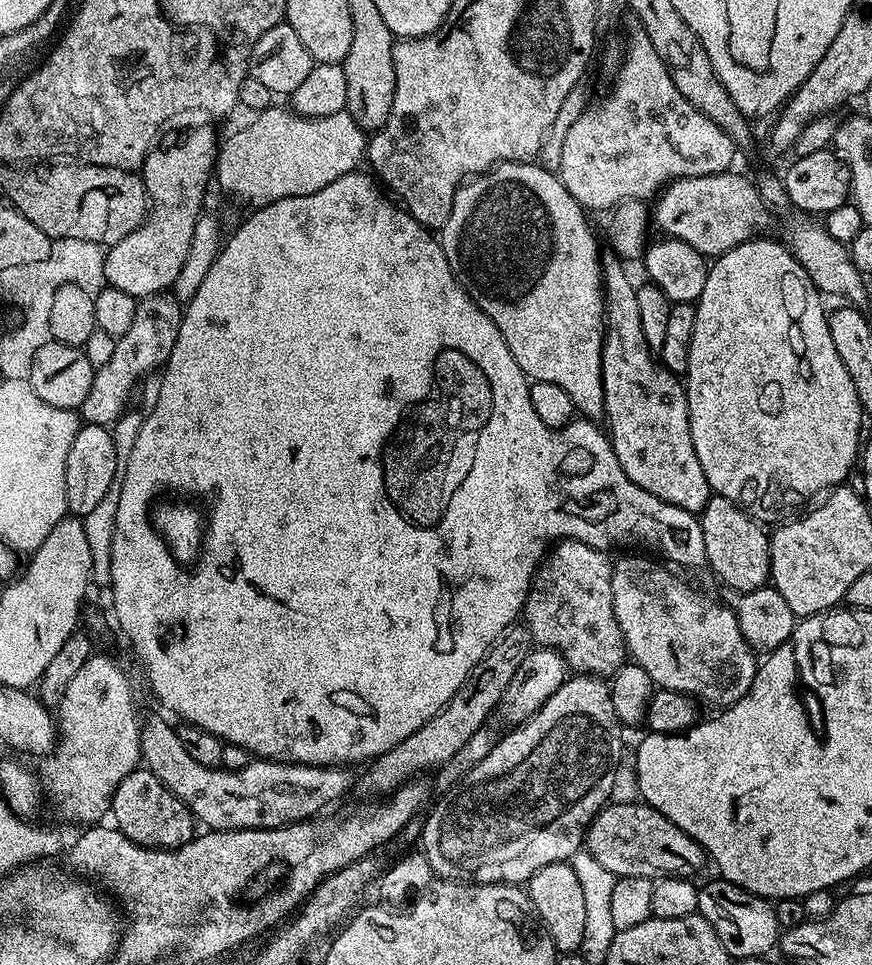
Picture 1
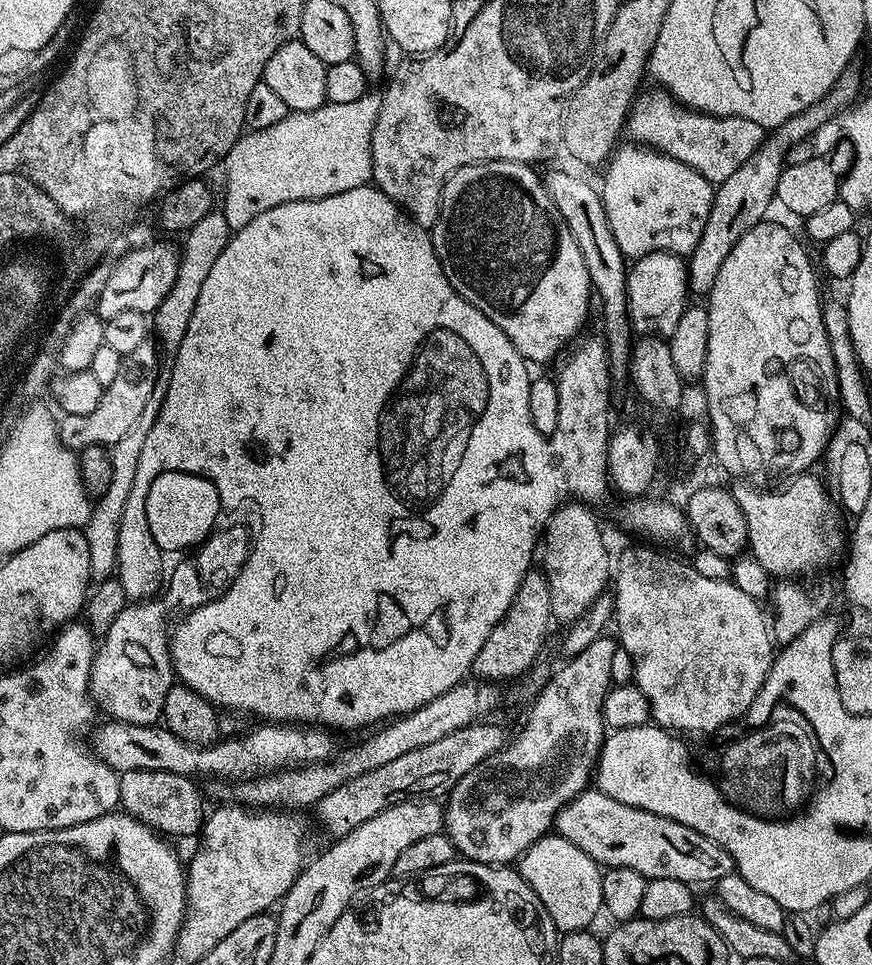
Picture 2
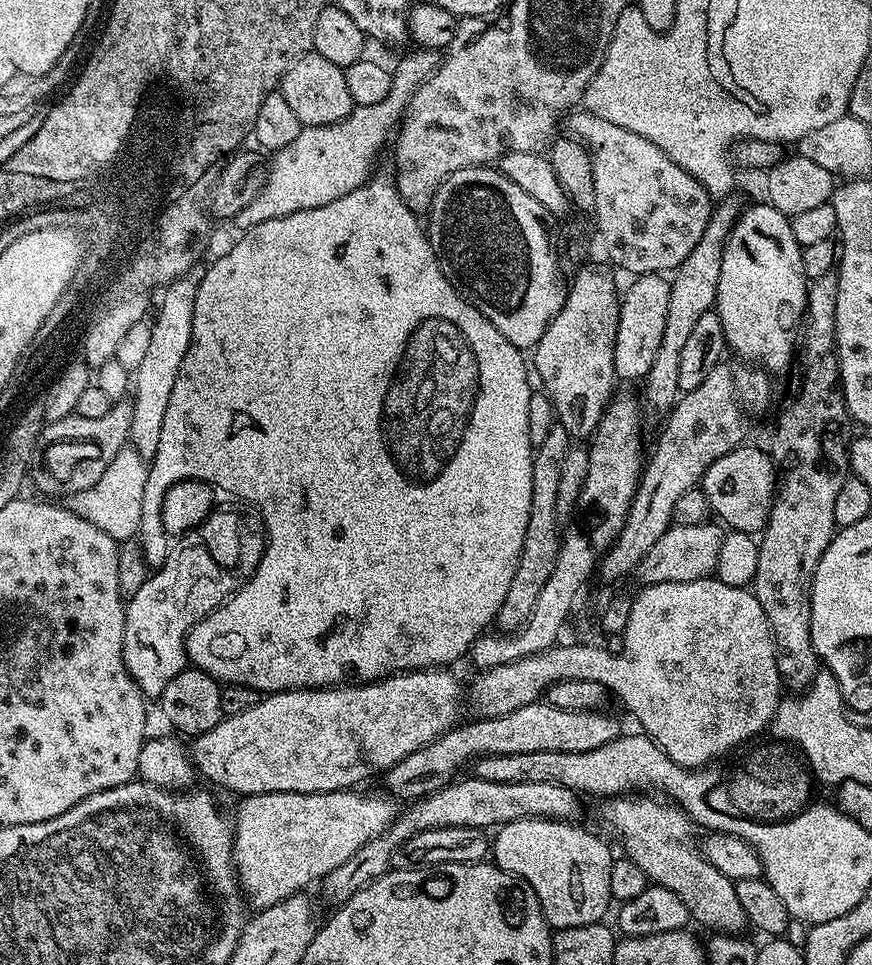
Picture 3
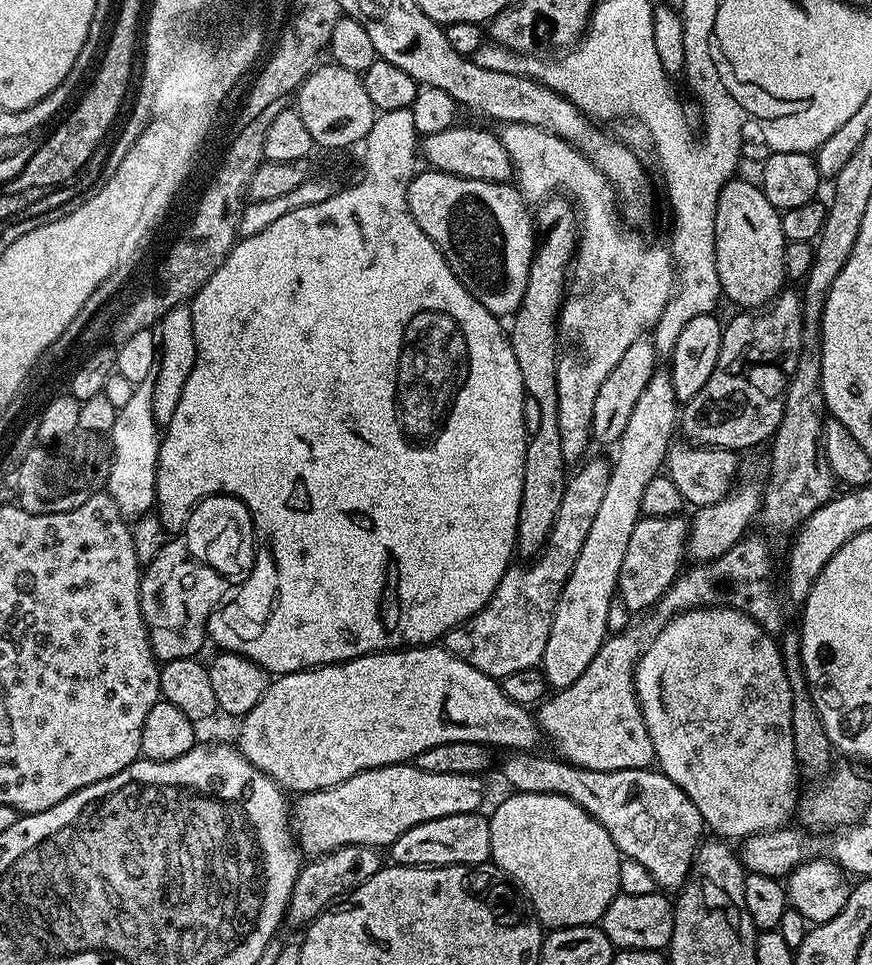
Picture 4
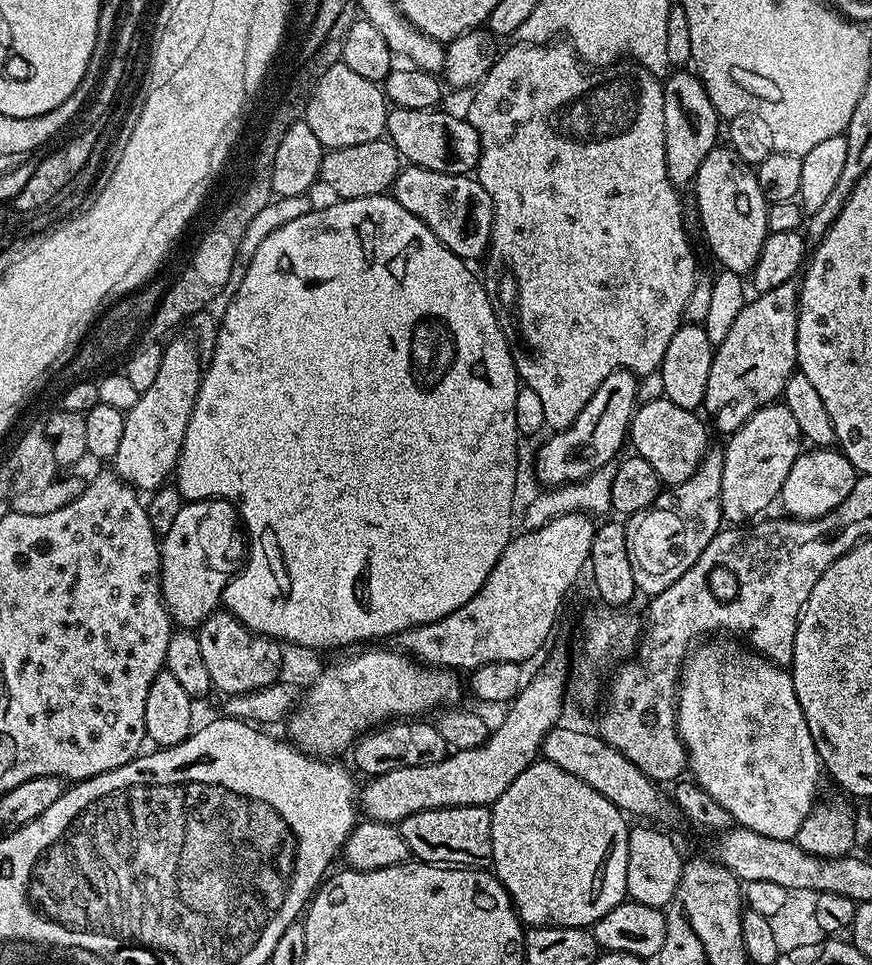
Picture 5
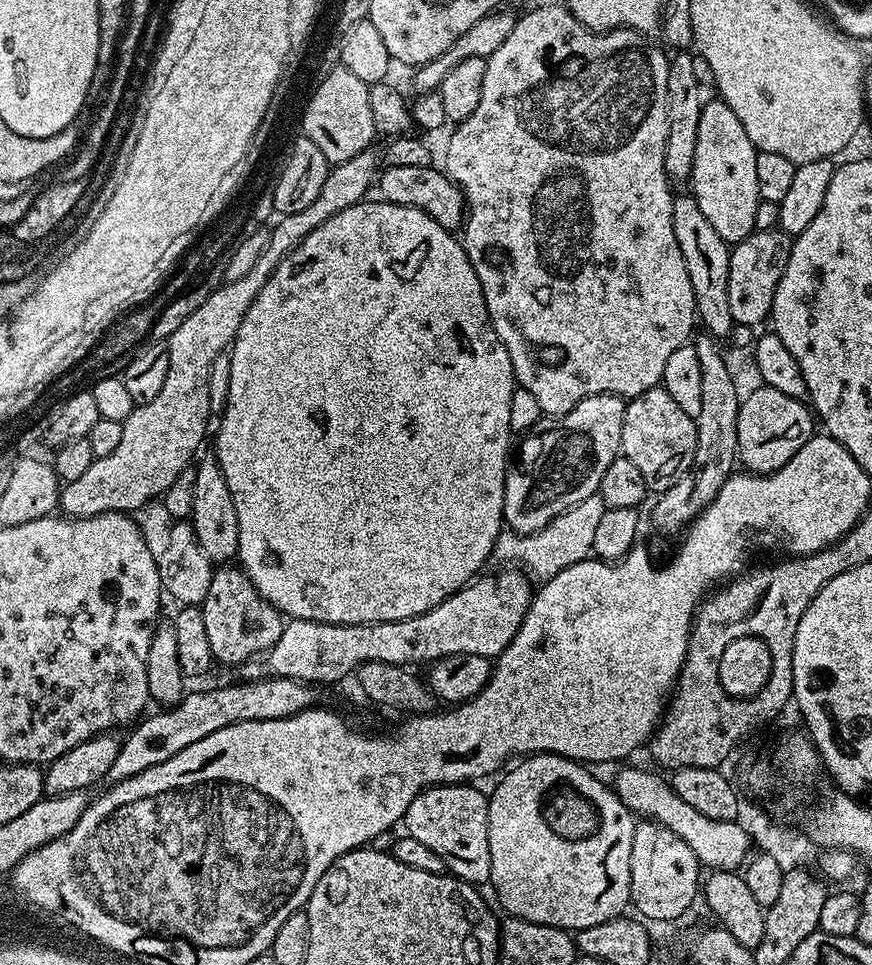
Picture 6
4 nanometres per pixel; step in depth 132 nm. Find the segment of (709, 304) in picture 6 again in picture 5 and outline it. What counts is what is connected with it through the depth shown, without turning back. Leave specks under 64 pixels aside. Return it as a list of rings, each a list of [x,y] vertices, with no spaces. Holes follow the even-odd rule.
[[[676,70],[669,80],[663,81],[664,105],[662,106],[662,122],[664,123],[664,145],[666,146],[666,170],[670,182],[678,190],[691,185],[696,178],[698,166],[702,166],[702,158],[717,147],[716,135],[721,135],[722,120],[704,89],[704,83],[692,70]]]

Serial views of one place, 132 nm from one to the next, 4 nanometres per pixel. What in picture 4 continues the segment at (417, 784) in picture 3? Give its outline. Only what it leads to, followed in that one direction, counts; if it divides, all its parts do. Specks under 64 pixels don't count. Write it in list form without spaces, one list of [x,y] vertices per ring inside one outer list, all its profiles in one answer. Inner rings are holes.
[[[745,535],[743,540],[739,540],[726,554],[722,554],[716,560],[697,563],[696,568],[681,571],[673,580],[672,585],[664,591],[658,603],[647,614],[633,619],[631,624],[626,625],[620,632],[611,633],[605,639],[604,645],[594,654],[594,662],[586,666],[582,678],[570,686],[553,691],[535,709],[534,715],[536,723],[540,726],[540,731],[545,737],[552,739],[552,744],[557,748],[563,759],[570,764],[577,764],[586,770],[602,770],[603,772],[613,772],[614,770],[634,770],[635,768],[649,767],[655,761],[654,742],[650,740],[650,730],[646,728],[646,718],[642,716],[640,703],[636,697],[636,683],[634,674],[636,664],[640,661],[640,655],[644,649],[648,648],[650,642],[660,633],[661,628],[667,620],[671,620],[679,612],[686,612],[689,608],[702,608],[712,606],[717,603],[720,592],[729,605],[740,609],[741,612],[748,613],[760,623],[761,628],[766,632],[780,634],[785,631],[784,608],[780,605],[780,596],[776,593],[776,584],[772,581],[772,552],[768,549],[768,544],[760,536]]]

